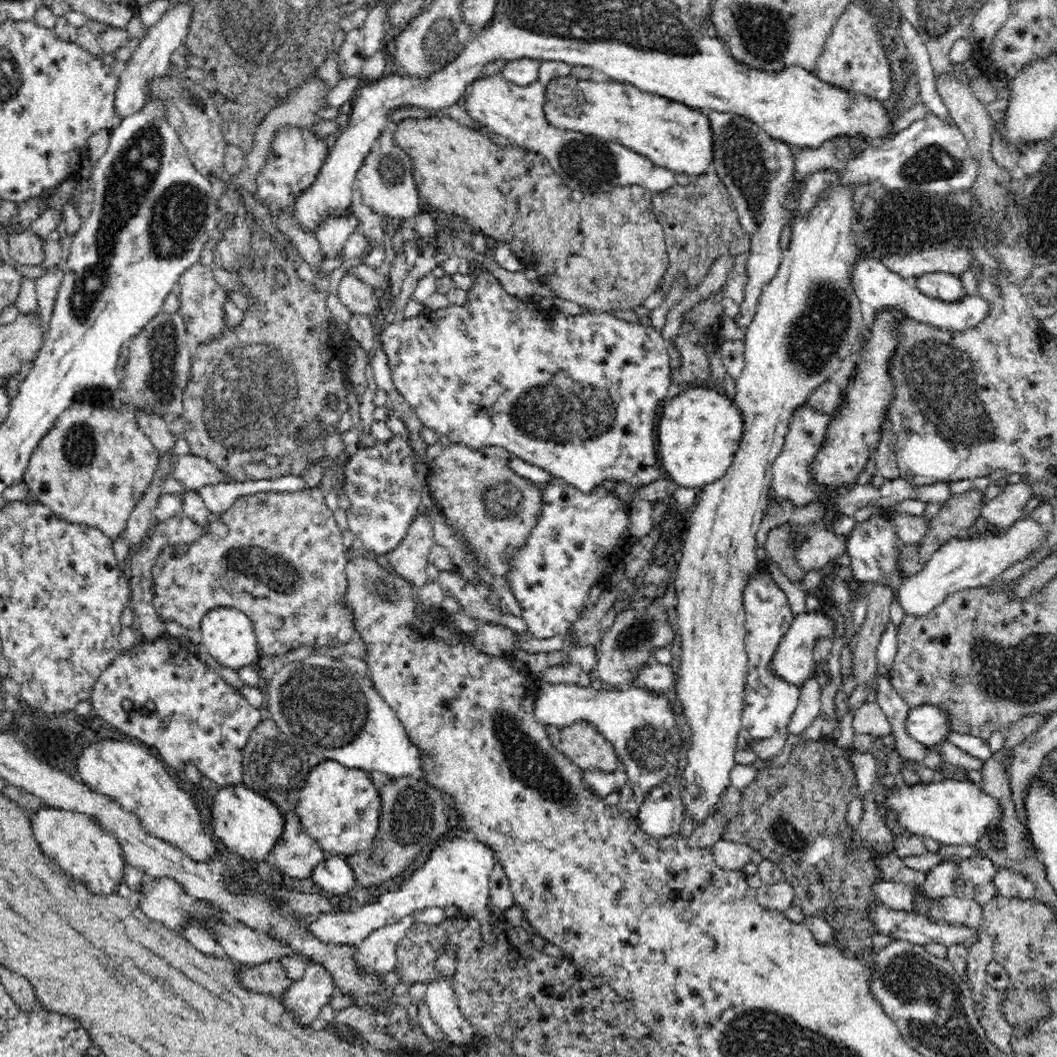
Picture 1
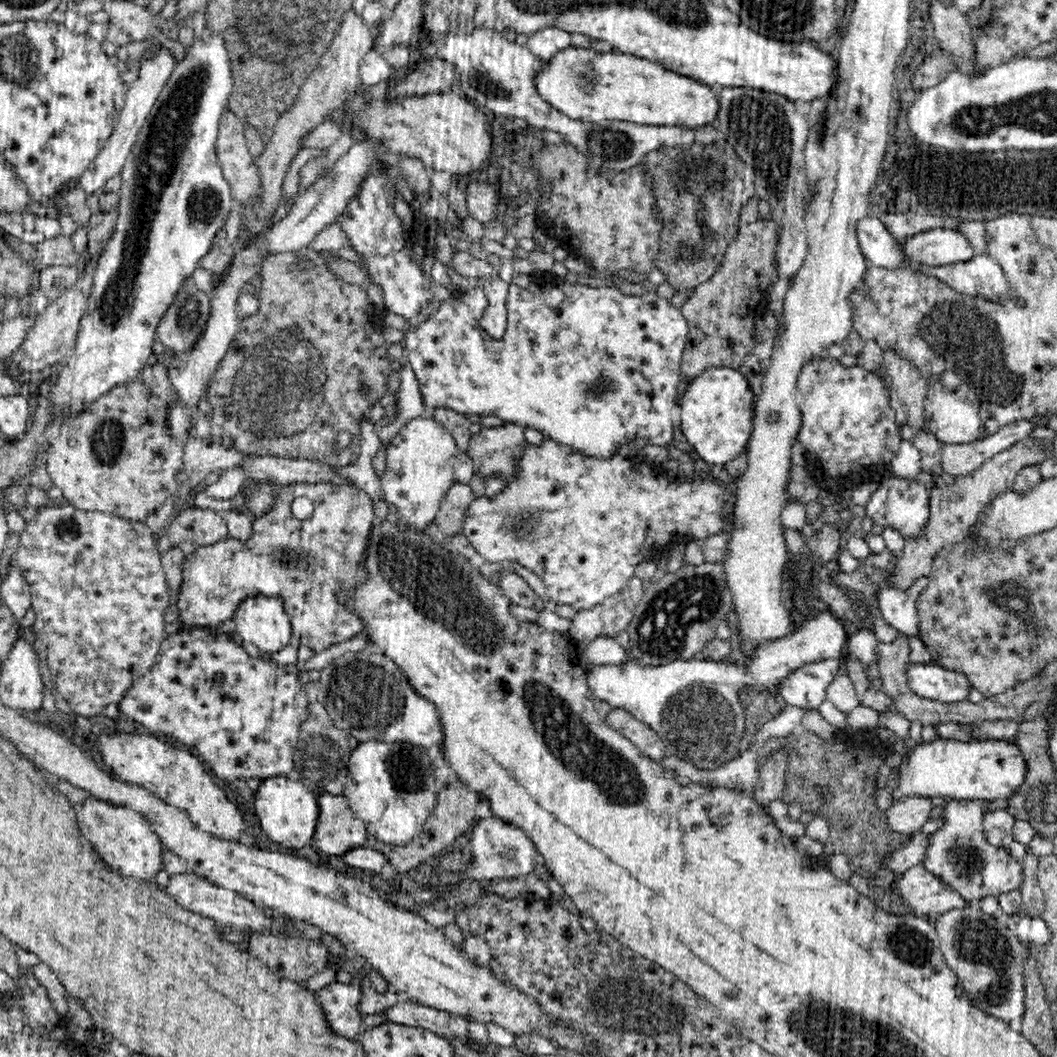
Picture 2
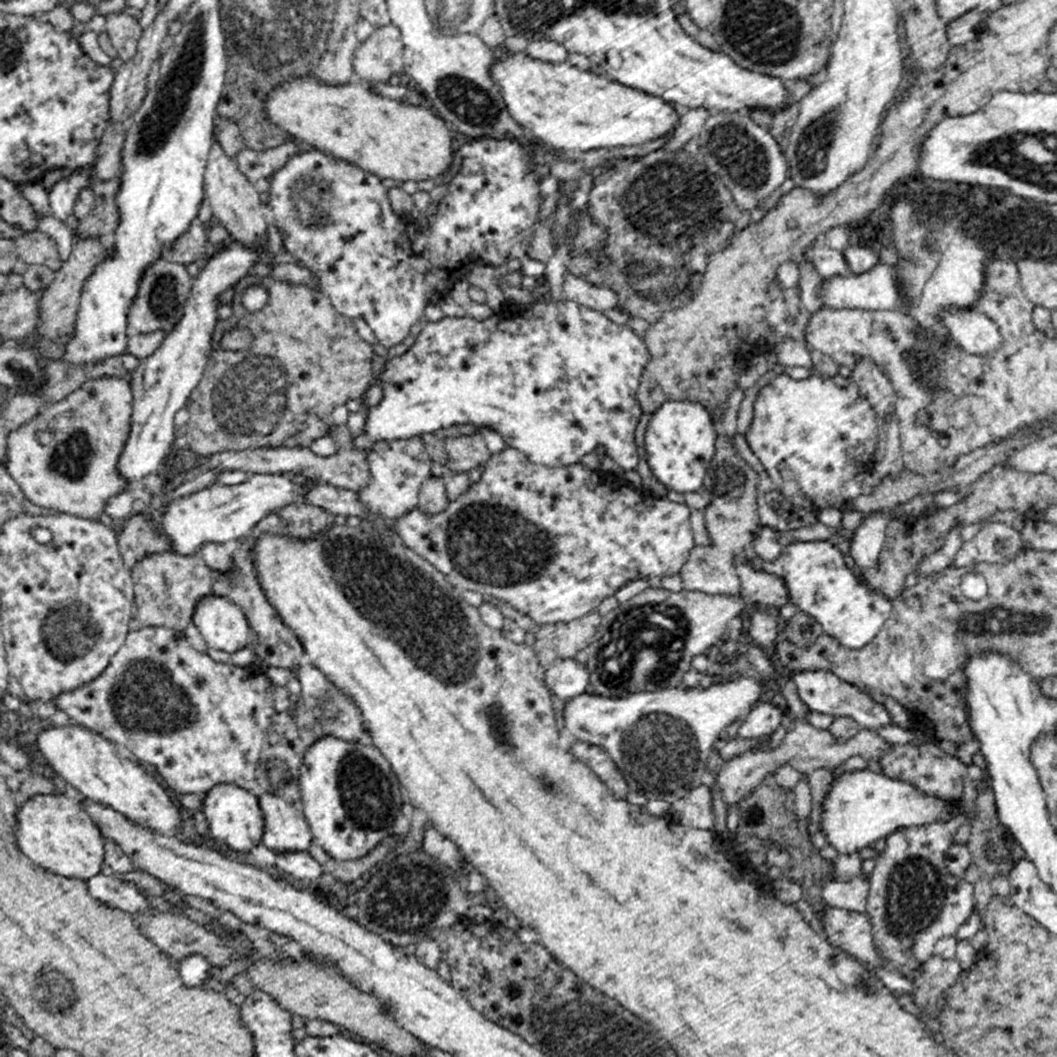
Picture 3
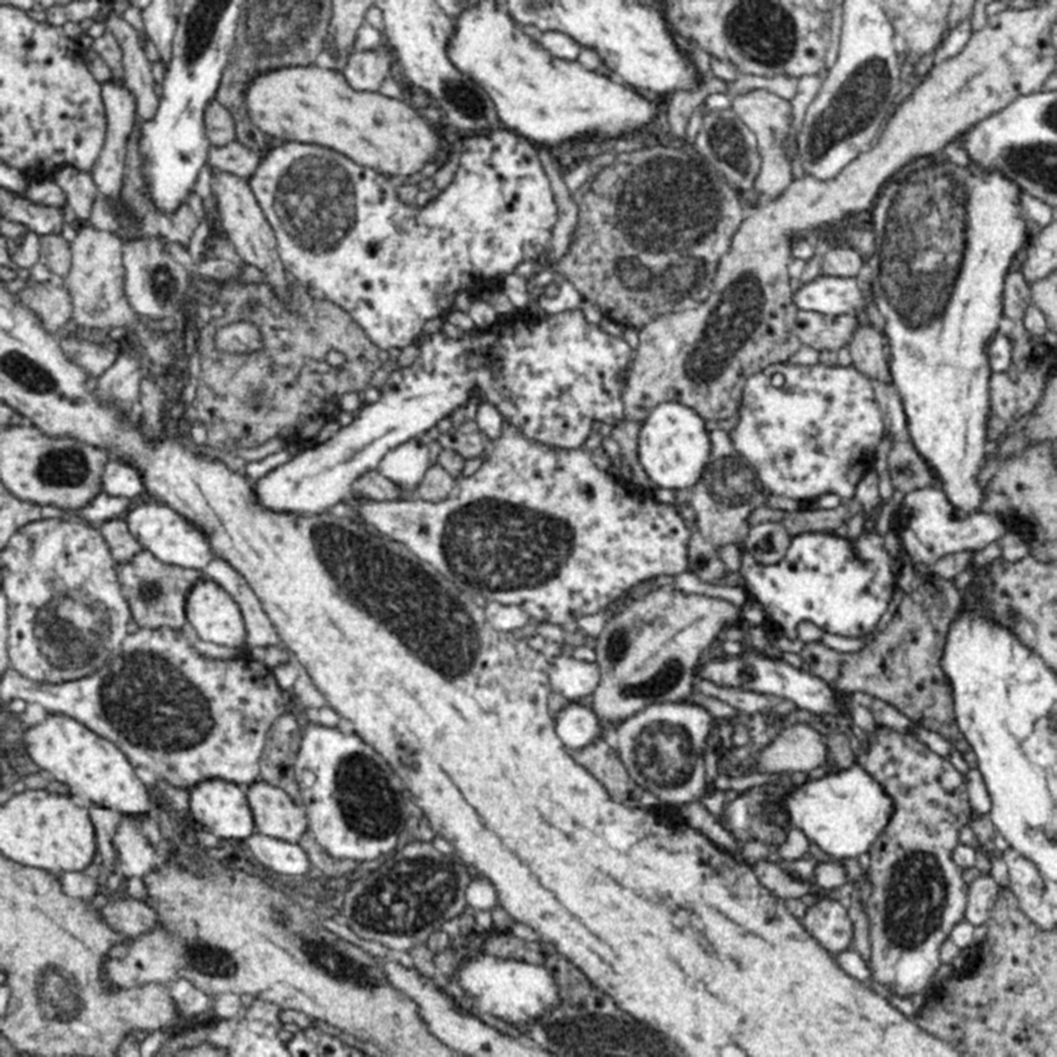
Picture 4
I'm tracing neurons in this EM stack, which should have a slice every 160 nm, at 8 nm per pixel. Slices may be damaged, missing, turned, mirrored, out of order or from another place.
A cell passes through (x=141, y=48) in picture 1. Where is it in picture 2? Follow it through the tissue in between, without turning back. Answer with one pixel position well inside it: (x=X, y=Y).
(x=152, y=75)

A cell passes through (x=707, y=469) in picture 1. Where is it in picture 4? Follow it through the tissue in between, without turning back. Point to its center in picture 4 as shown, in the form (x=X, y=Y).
(x=674, y=444)

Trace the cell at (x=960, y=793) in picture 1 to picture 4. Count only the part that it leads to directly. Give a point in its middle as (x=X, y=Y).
(x=847, y=812)

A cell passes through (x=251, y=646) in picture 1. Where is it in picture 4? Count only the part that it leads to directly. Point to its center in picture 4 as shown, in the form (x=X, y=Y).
(x=214, y=615)

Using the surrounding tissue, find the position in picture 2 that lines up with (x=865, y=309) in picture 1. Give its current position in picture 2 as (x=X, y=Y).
(x=889, y=274)

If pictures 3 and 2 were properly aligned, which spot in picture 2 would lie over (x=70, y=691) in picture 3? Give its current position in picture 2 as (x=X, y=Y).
(x=111, y=689)

